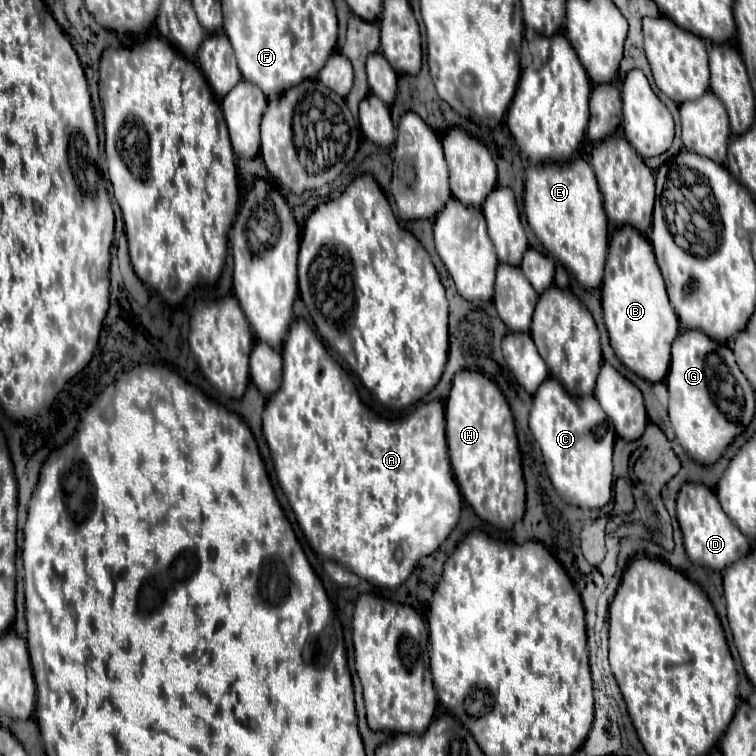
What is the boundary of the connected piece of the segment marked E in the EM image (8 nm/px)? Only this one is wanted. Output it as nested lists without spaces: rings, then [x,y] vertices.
[[[576,157],[568,165],[528,167],[524,209],[530,229],[540,239],[544,249],[558,259],[584,289],[600,289],[608,255],[608,219],[604,217],[602,195],[590,163]]]

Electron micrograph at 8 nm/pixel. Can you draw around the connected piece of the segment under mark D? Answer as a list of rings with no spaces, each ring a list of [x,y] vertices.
[[[688,483],[680,489],[680,499],[676,501],[678,511],[678,523],[684,537],[684,547],[688,553],[688,559],[696,565],[722,571],[728,565],[734,565],[738,559],[742,559],[750,551],[750,541],[728,521],[728,515],[724,509],[720,509],[720,503],[716,501],[714,491],[710,491],[704,485]]]

